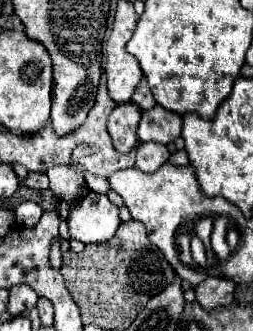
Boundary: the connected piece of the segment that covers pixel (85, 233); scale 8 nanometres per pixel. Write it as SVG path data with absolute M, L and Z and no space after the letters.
M89 193L69 215L71 237L83 243L105 243L121 225L119 207L107 195Z

